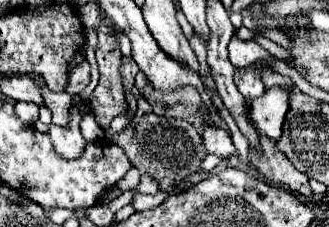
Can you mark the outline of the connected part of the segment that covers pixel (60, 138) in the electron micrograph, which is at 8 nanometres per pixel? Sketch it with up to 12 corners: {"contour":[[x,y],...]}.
{"contour":[[71,107],[71,127],[49,125],[57,155],[79,159],[87,141],[79,131],[79,109]]}

